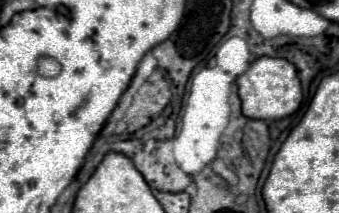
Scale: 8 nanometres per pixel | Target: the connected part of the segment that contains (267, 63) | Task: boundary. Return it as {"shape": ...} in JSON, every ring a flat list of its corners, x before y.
{"shape":[[280,57,256,59,244,75,238,79,238,95,242,101,242,113,250,119,284,119,298,111,302,103,302,87,296,75,296,67]]}

